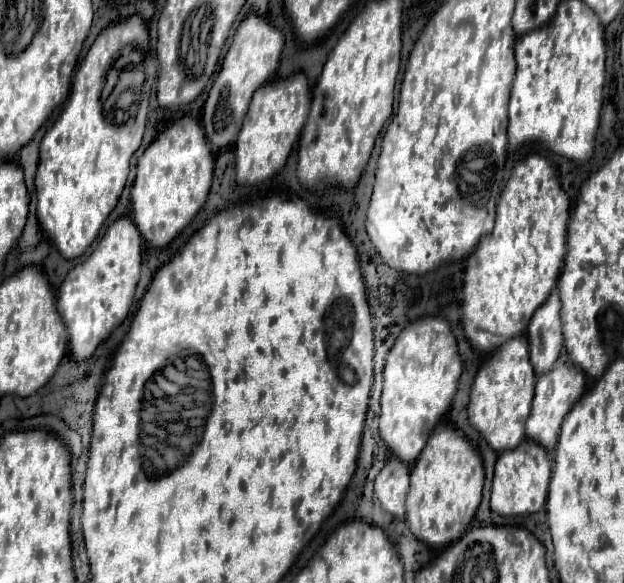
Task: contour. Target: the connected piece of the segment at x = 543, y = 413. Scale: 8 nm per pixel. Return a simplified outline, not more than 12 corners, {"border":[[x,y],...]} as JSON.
{"border":[[554,365],[536,383],[526,439],[552,451],[586,375]]}

